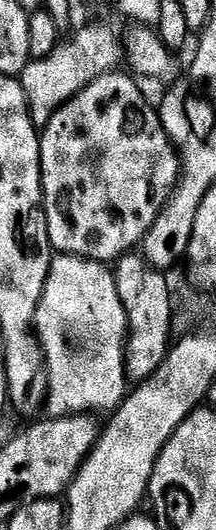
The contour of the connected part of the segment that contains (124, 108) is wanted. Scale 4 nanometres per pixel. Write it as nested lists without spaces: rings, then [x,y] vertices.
[[[112,71],[101,75],[89,87],[82,89],[72,101],[62,105],[53,115],[53,119],[41,131],[39,138],[39,158],[41,159],[41,171],[43,172],[43,203],[42,210],[47,214],[47,230],[51,240],[51,248],[56,254],[68,257],[88,257],[91,261],[114,263],[125,253],[130,253],[142,242],[143,237],[153,227],[157,215],[165,207],[171,193],[179,183],[181,162],[175,145],[169,139],[165,127],[159,118],[158,108],[147,102],[145,94],[139,90],[140,82],[134,76],[123,71]]]

